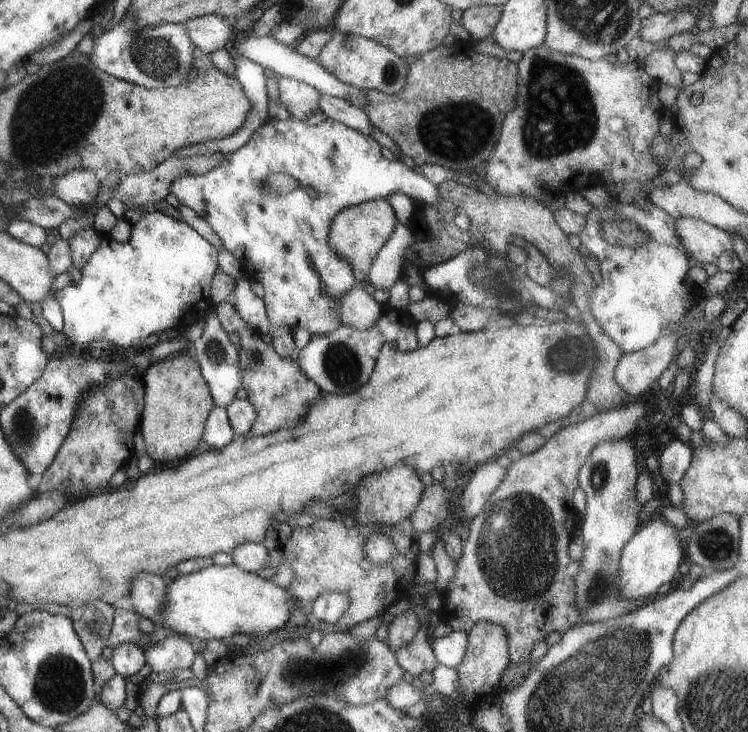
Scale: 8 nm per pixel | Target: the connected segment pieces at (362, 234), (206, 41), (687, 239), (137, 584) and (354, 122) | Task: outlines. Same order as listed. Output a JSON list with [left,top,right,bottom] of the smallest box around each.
[[327,199,397,285],[182,15,234,55],[673,216,731,264],[129,572,166,625],[317,94,371,136]]

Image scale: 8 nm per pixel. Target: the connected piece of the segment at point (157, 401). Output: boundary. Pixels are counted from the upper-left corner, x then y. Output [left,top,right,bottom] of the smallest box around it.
[139,353,214,462]

